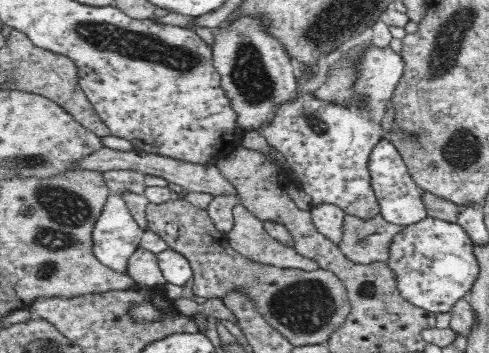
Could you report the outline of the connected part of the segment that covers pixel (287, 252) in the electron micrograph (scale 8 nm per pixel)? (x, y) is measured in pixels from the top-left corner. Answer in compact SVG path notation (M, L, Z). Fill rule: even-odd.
M241 202L233 208L233 228L227 233L228 242L231 248L241 253L245 258L263 265L271 265L279 268L295 268L303 271L314 271L319 269L318 262L314 259L307 260L300 255L293 247L285 246L282 242L272 238L264 229L264 222L257 218L257 215L248 211Z

